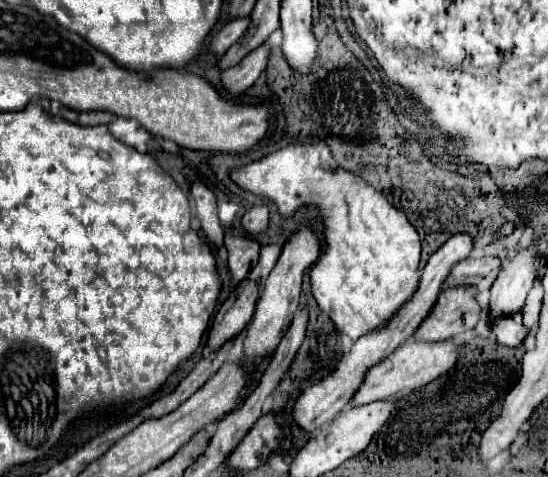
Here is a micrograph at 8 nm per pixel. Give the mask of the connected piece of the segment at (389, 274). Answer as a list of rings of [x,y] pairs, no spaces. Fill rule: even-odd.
[[[324,142],[306,146],[290,144],[258,162],[236,168],[230,176],[244,190],[274,200],[284,216],[292,214],[302,204],[316,204],[322,210],[326,224],[326,252],[312,266],[310,282],[318,306],[328,312],[340,334],[348,334],[352,340],[358,340],[364,332],[374,332],[380,324],[384,324],[384,320],[388,320],[388,316],[392,316],[392,312],[396,312],[396,308],[400,308],[400,304],[406,304],[412,298],[412,292],[416,292],[416,284],[420,284],[418,232],[406,216],[384,198],[384,194],[364,184],[362,178],[336,168],[336,162]]]

